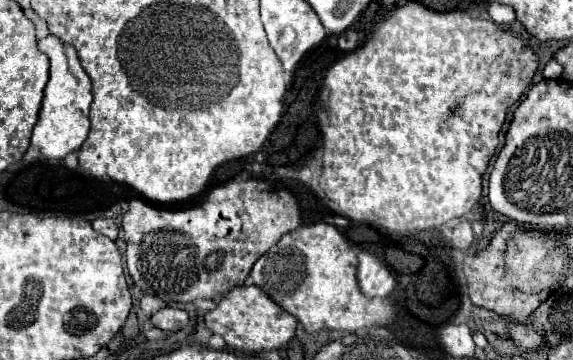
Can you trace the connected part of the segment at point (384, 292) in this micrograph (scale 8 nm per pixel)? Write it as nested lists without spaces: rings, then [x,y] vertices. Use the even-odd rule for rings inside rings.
[[[370,252],[358,254],[356,278],[358,278],[360,292],[368,298],[386,298],[396,286],[388,266],[380,262],[376,256],[372,256]]]

